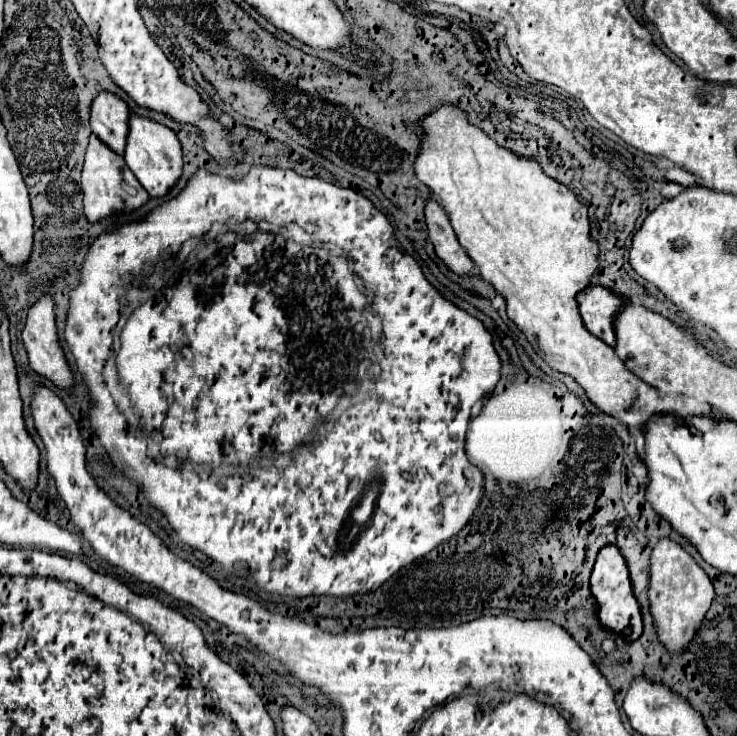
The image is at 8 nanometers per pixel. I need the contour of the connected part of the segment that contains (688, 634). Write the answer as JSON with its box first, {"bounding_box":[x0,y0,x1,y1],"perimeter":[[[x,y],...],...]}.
{"bounding_box":[648,538,714,652],"perimeter":[[[662,538],[652,550],[648,600],[650,600],[650,614],[654,618],[656,634],[660,642],[666,646],[666,650],[684,652],[692,644],[700,628],[700,622],[704,620],[712,604],[712,598],[714,598],[714,586],[706,576],[706,572],[680,544]]]}

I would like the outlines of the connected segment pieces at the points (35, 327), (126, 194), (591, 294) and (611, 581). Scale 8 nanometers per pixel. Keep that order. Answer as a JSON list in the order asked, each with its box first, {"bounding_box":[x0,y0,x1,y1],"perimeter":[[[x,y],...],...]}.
[{"bounding_box":[22,296,74,394],"perimeter":[[[42,296],[28,312],[28,322],[26,322],[26,328],[22,332],[22,340],[24,340],[24,346],[26,346],[26,352],[28,352],[28,358],[30,358],[30,366],[42,374],[44,378],[52,380],[56,388],[72,394],[72,386],[74,386],[74,376],[72,376],[72,370],[66,362],[66,356],[64,356],[64,350],[60,346],[60,340],[58,340],[58,330],[56,330],[56,316],[54,316],[54,302],[50,296]]]},{"bounding_box":[82,136,150,224],"perimeter":[[[90,136],[90,144],[86,150],[86,162],[82,170],[82,192],[84,192],[84,216],[90,224],[102,222],[104,218],[112,218],[116,214],[130,214],[150,200],[148,192],[134,178],[124,158],[112,152],[96,136]]]},{"bounding_box":[578,286,626,346],"perimeter":[[[588,286],[578,294],[578,306],[586,328],[604,340],[608,346],[616,346],[614,334],[614,316],[624,308],[626,300],[612,294],[610,288],[604,286]]]},{"bounding_box":[590,546,642,642],"perimeter":[[[604,546],[600,550],[594,570],[592,570],[592,578],[590,578],[590,592],[598,604],[598,622],[602,628],[624,636],[626,642],[634,642],[634,638],[640,638],[640,634],[642,634],[640,606],[638,606],[634,592],[632,592],[626,560],[616,546]]]}]

